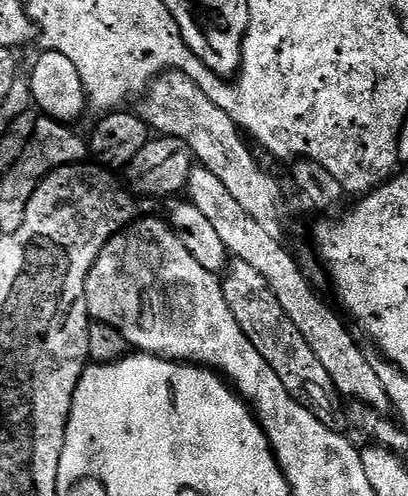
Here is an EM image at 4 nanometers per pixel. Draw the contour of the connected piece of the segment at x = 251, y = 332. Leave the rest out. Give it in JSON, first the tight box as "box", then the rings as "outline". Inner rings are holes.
{"box":[221,259,341,428],"outline":[[[235,259],[228,266],[221,279],[225,301],[229,301],[229,309],[233,309],[233,317],[237,317],[237,325],[241,325],[241,333],[253,341],[253,349],[273,365],[273,373],[281,377],[281,385],[298,401],[305,405],[317,421],[321,421],[326,427],[338,428],[339,423],[339,403],[341,396],[335,390],[333,381],[329,373],[325,373],[325,368],[321,366],[321,361],[317,361],[313,349],[305,342],[305,337],[301,337],[301,329],[289,321],[289,316],[285,314],[285,309],[281,309],[281,304],[277,297],[269,289],[269,281],[253,269],[245,261]]]}

